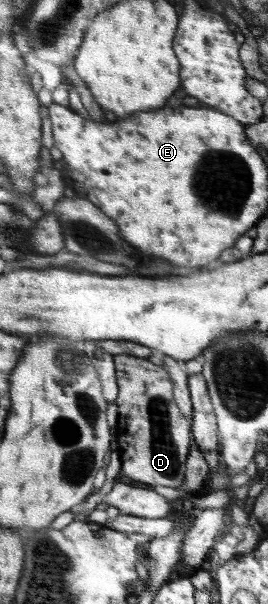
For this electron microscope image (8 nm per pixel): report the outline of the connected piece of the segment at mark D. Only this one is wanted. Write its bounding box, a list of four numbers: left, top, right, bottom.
[113,355,190,489]

